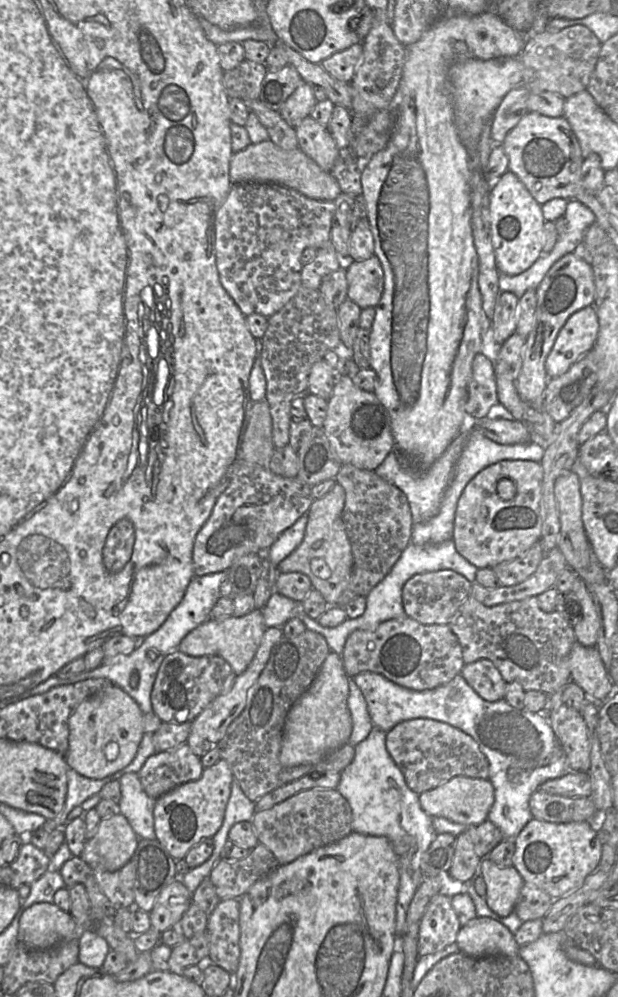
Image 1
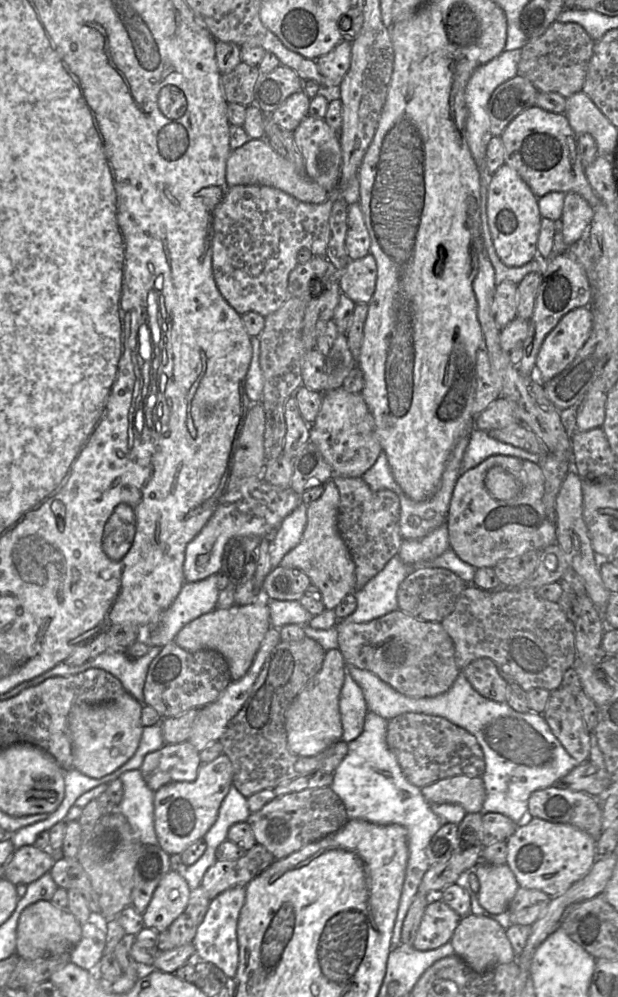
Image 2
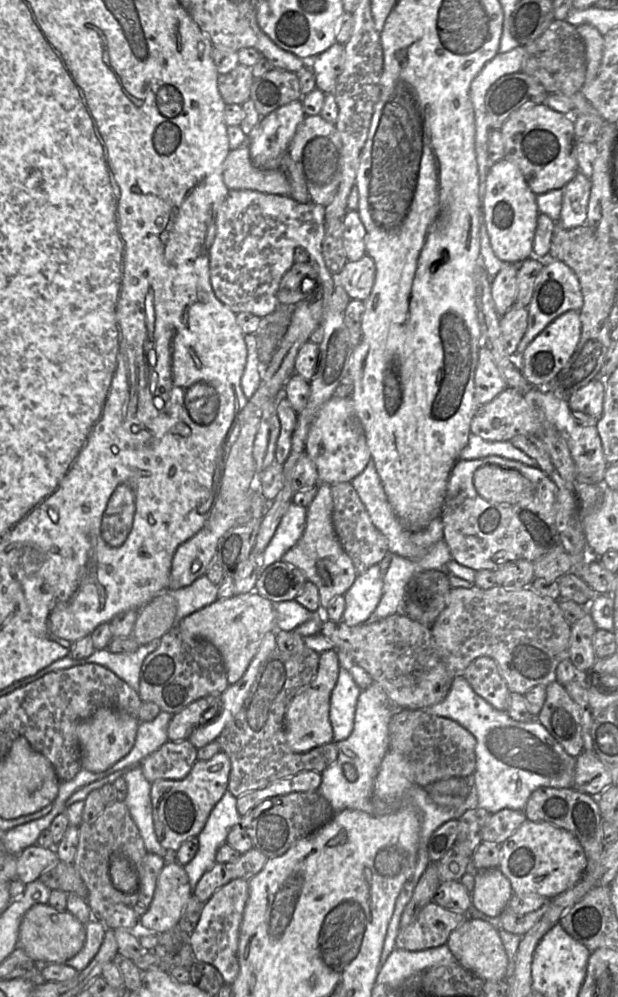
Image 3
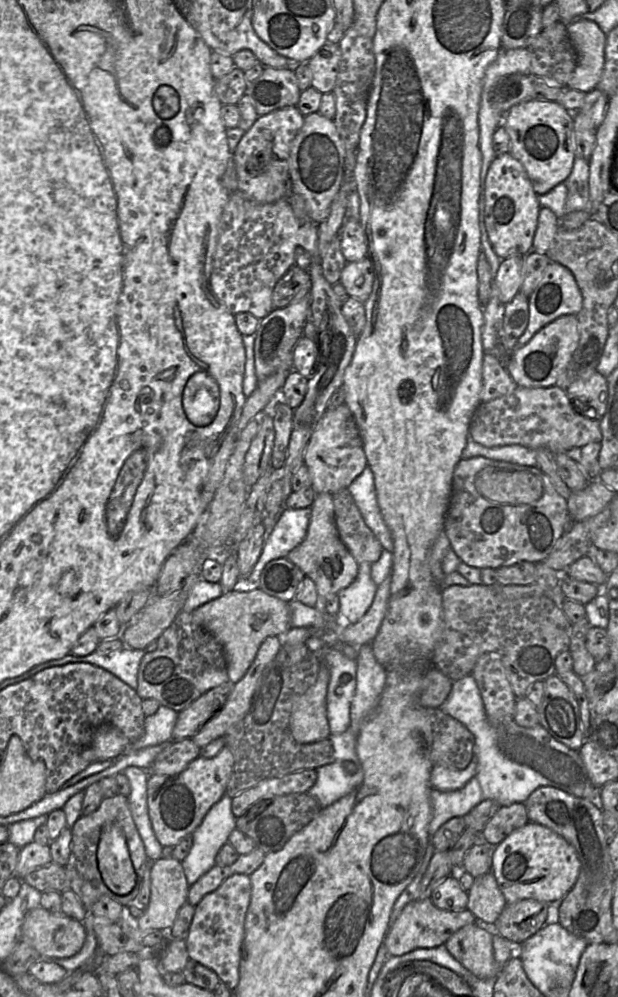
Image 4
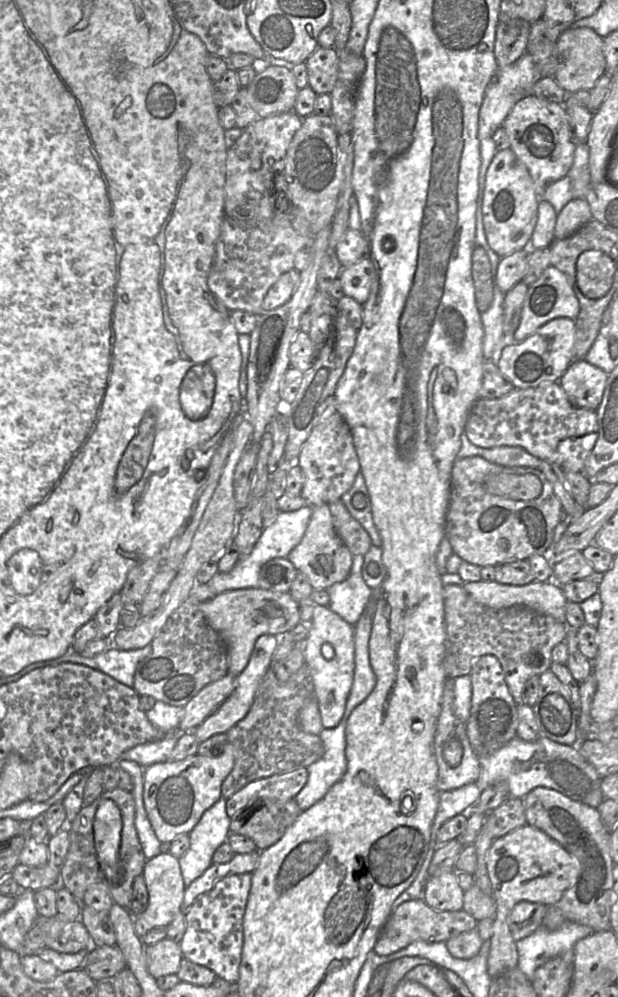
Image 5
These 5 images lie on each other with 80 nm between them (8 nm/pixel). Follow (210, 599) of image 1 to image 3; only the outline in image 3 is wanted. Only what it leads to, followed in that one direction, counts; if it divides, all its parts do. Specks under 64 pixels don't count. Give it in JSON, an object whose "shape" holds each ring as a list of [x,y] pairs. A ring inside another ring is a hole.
{"shape":[[[206,575],[197,578],[189,586],[171,591],[176,603],[176,624],[192,613],[218,600],[218,586],[214,585]]]}

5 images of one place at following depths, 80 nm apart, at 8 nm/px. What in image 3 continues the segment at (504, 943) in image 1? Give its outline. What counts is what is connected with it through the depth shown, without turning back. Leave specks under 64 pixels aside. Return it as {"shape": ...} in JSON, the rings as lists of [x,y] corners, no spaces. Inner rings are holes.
{"shape":[[[467,918],[453,930],[446,942],[457,961],[468,971],[481,979],[502,981],[506,979],[508,956],[499,936],[499,931],[489,922]]]}

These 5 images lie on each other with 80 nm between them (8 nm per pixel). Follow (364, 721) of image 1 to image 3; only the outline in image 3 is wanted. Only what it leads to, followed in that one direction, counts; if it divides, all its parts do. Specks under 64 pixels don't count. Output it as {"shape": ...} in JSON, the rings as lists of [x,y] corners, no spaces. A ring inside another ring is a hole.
{"shape":[[[340,667],[338,680],[330,697],[330,722],[334,742],[343,741],[352,733],[361,691],[348,670]]]}

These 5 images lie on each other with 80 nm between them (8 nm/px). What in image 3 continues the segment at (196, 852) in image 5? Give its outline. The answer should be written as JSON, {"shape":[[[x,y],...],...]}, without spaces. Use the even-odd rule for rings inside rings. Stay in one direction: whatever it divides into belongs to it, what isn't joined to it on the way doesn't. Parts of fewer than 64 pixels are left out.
{"shape":[[[227,790],[213,807],[203,829],[197,835],[197,853],[184,865],[192,891],[200,878],[216,863],[218,848],[227,843],[230,829],[238,825],[241,818],[237,810],[237,797]]]}

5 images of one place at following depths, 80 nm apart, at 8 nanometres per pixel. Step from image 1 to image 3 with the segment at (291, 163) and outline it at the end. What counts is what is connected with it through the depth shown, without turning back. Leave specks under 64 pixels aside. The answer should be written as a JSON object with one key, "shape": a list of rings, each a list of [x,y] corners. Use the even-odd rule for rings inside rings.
{"shape":[[[247,143],[229,151],[223,164],[223,182],[229,191],[253,190],[282,196],[291,194],[290,184],[280,169],[262,170],[253,165]]]}

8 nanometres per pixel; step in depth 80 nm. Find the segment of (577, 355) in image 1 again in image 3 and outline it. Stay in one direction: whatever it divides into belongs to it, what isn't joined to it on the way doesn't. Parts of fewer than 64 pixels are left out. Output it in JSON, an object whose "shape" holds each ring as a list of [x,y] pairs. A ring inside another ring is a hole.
{"shape":[[[571,310],[557,317],[526,347],[520,357],[519,369],[522,375],[534,387],[547,387],[573,355],[580,336],[579,311]]]}

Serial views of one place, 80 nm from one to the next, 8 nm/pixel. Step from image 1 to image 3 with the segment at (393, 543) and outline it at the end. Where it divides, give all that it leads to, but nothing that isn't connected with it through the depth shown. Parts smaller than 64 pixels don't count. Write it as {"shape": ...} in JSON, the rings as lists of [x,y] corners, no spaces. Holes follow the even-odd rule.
{"shape":[[[351,482],[332,485],[333,524],[337,537],[350,556],[358,575],[378,565],[389,552],[386,537],[372,523],[371,518]]]}

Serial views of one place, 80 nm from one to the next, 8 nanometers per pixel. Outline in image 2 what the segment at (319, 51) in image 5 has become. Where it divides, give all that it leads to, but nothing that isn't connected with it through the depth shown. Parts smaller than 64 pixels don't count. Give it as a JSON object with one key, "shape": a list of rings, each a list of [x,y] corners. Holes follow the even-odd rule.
{"shape":[[[341,41],[329,53],[316,61],[321,75],[329,81],[329,89],[337,90],[351,63],[352,43]]]}

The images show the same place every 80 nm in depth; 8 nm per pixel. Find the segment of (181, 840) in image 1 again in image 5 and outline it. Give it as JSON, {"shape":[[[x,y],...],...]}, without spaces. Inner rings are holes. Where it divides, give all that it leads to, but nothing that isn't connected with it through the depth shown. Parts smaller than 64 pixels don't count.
{"shape":[[[226,742],[218,756],[195,754],[183,760],[167,760],[144,770],[144,805],[152,828],[161,843],[170,843],[182,833],[189,834],[203,813],[221,797],[221,786],[232,771],[236,749]]]}

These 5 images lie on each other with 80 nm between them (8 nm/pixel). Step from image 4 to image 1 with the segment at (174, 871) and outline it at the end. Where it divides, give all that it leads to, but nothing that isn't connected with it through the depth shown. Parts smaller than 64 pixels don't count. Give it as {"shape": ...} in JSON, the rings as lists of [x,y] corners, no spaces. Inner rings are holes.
{"shape":[[[177,878],[158,895],[153,909],[149,912],[151,927],[159,933],[177,923],[190,908],[192,893]]]}

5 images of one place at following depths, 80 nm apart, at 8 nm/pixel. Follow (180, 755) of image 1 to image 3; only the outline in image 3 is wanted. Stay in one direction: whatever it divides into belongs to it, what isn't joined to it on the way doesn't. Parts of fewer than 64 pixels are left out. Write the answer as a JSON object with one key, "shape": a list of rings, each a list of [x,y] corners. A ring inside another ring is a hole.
{"shape":[[[188,739],[168,740],[158,750],[147,755],[140,763],[140,768],[150,783],[160,779],[183,779],[197,761],[197,751]]]}

